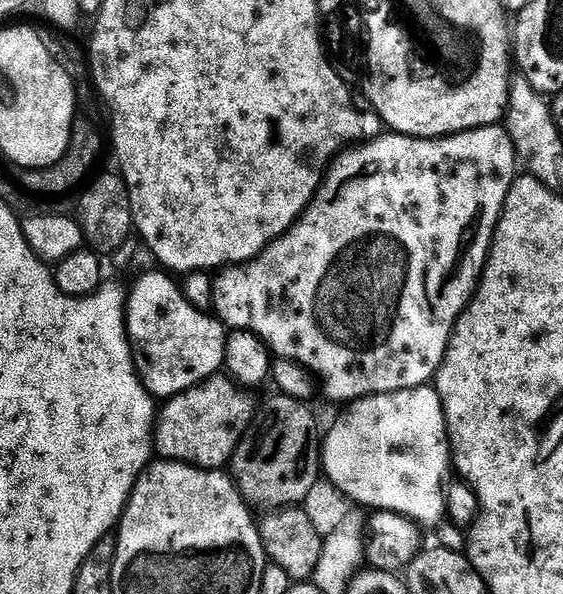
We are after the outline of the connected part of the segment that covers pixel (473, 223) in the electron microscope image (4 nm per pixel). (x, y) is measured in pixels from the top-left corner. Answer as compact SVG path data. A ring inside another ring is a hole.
M500 124L439 138L384 135L341 152L332 161L315 198L300 219L273 244L267 244L254 259L226 268L212 282L214 312L221 324L232 330L247 329L254 333L277 361L284 360L280 362L291 362L308 372L329 375L324 384L325 394L343 402L407 388L423 388L435 377L444 361L456 319L467 308L480 282L496 223L500 221L508 191L518 175L515 145L507 127ZM366 232L396 234L406 244L408 252L416 254L332 256L342 244ZM346 264L364 264L360 266L364 270L362 274L336 278L334 272L342 272ZM326 276L332 280L366 282L356 282L362 286L350 286L352 282L326 284ZM322 280L324 288L330 286L332 290L338 290L340 286L340 292L316 294Z

